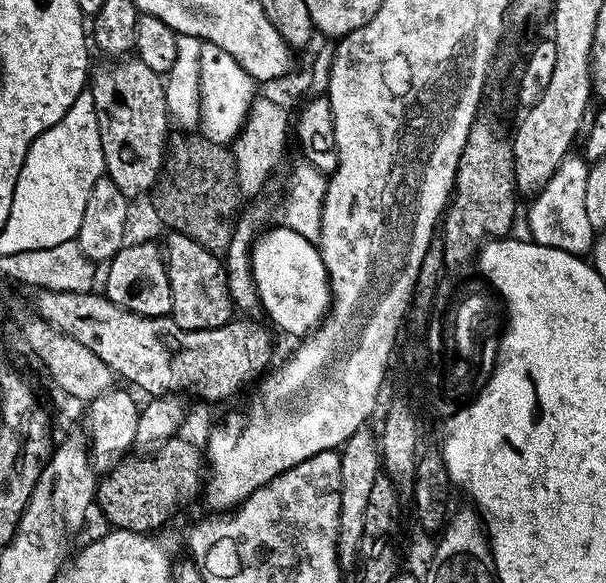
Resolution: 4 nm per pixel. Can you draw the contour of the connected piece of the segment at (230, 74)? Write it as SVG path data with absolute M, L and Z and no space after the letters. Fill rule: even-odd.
M203 42L199 60L200 123L198 132L206 140L227 147L238 137L250 113L257 85L228 52L216 44Z

